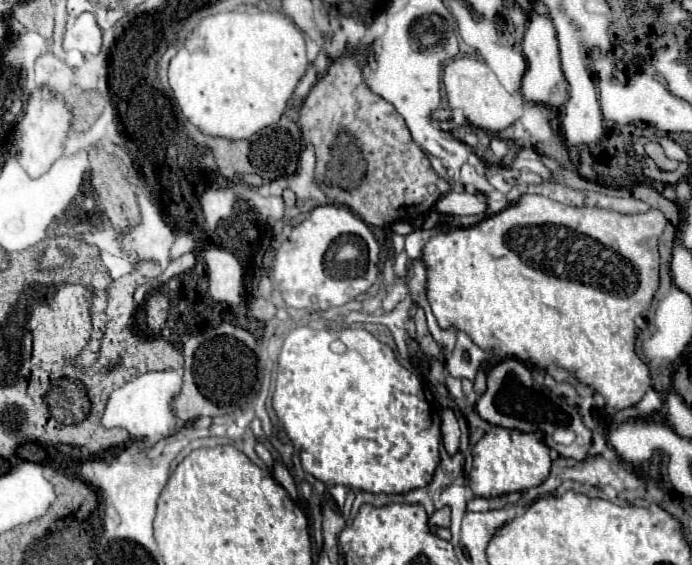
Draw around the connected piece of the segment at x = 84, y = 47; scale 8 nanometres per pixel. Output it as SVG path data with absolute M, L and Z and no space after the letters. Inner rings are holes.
M90 11L82 13L66 27L66 37L76 37L82 53L98 53L102 47L102 29Z

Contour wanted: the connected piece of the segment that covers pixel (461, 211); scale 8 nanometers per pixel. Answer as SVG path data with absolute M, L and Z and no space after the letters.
M450 191L438 199L434 209L438 209L440 213L454 213L454 216L482 215L487 209L485 201L482 195Z

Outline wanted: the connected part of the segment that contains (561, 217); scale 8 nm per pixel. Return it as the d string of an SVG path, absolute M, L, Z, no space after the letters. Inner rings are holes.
M522 195L522 199L518 203L510 205L508 209L504 209L492 217L486 217L482 223L478 223L474 227L440 231L426 241L424 251L422 251L422 261L426 263L426 269L428 269L428 301L432 305L434 317L438 319L440 327L452 325L456 329L466 331L476 345L480 345L482 349L492 349L496 359L504 359L510 355L510 357L516 357L534 367L548 367L554 363L558 367L576 371L576 377L582 383L594 387L598 393L602 393L610 407L614 407L614 409L634 407L644 397L644 393L652 387L650 367L646 367L646 363L636 353L636 335L638 335L636 331L638 329L636 329L634 319L642 311L650 309L654 293L660 287L660 277L658 277L660 257L658 257L656 241L662 235L664 225L666 225L664 215L654 209L648 213L642 213L642 215L622 215L622 213L604 211L598 207L568 207L564 203L546 199L542 195ZM538 263L552 263L552 275L548 271L540 269Z

